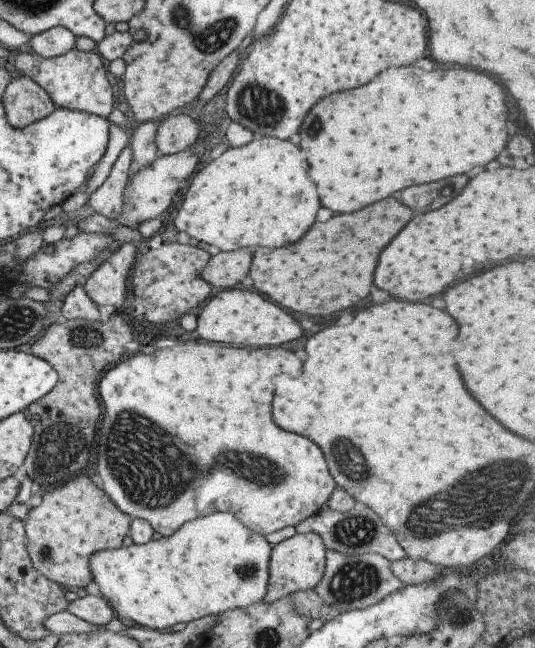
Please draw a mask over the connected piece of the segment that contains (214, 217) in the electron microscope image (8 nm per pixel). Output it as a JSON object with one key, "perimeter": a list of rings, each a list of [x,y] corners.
{"perimeter":[[[254,137],[241,148],[229,148],[201,170],[189,184],[180,209],[175,214],[174,226],[195,238],[204,247],[213,244],[220,251],[234,251],[243,246],[279,248],[297,242],[313,224],[319,210],[315,186],[307,178],[307,162],[297,146],[275,137]]]}

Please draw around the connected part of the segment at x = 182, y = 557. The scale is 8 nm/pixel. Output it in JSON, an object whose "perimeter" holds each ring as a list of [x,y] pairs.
{"perimeter":[[[215,512],[185,522],[167,538],[98,550],[90,554],[88,563],[93,582],[115,616],[163,631],[170,630],[173,624],[185,624],[229,608],[243,608],[263,599],[269,546],[263,536],[243,528],[231,514]]]}

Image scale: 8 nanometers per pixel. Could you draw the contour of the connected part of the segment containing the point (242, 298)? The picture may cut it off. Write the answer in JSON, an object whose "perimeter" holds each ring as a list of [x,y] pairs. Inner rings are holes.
{"perimeter":[[[239,288],[223,289],[213,298],[210,296],[197,316],[195,330],[207,342],[235,344],[247,348],[279,346],[301,336],[301,326],[291,314],[265,300],[260,293]]]}

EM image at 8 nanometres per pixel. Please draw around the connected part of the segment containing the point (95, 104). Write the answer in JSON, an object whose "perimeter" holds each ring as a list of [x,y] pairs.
{"perimeter":[[[73,48],[65,54],[48,59],[33,52],[12,54],[11,61],[19,75],[29,77],[47,91],[56,107],[72,111],[85,111],[105,120],[107,120],[110,110],[113,109],[110,84],[105,77],[106,68],[101,64],[98,53]]]}

